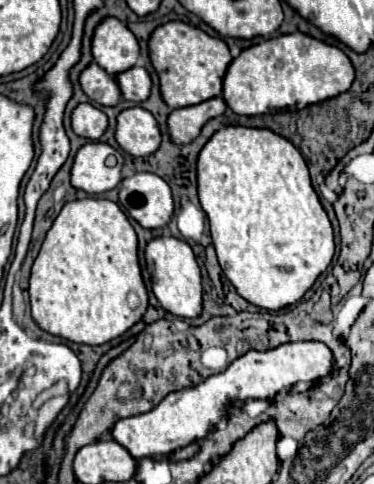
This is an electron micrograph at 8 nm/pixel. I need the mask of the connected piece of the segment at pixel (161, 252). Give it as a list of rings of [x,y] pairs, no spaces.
[[[157,237],[147,243],[145,247],[145,261],[147,261],[147,271],[151,273],[153,281],[153,293],[159,301],[159,305],[177,315],[177,317],[199,317],[203,309],[203,287],[201,287],[201,269],[195,261],[195,255],[191,247],[175,237]]]

